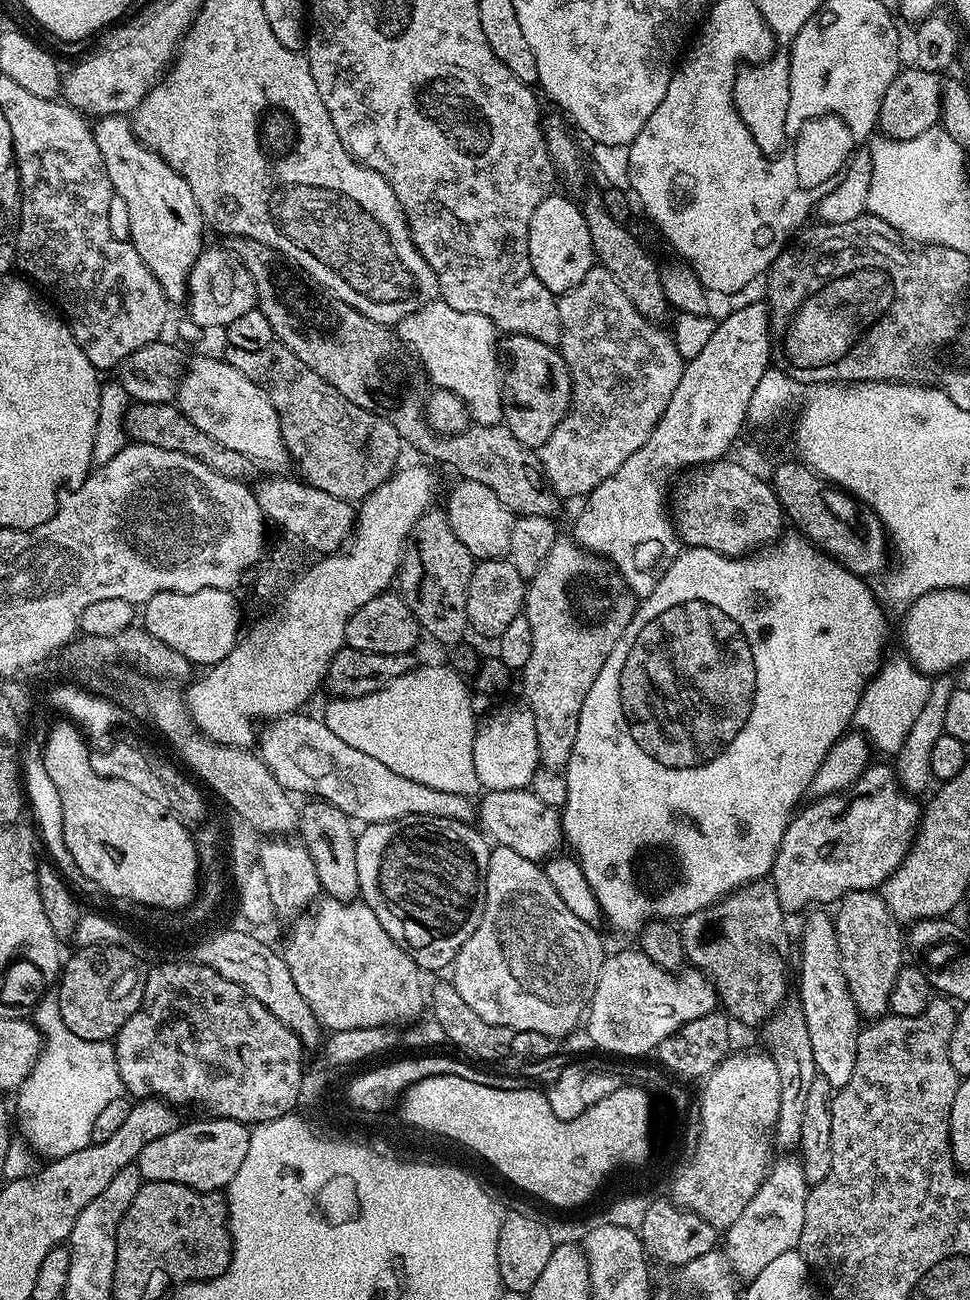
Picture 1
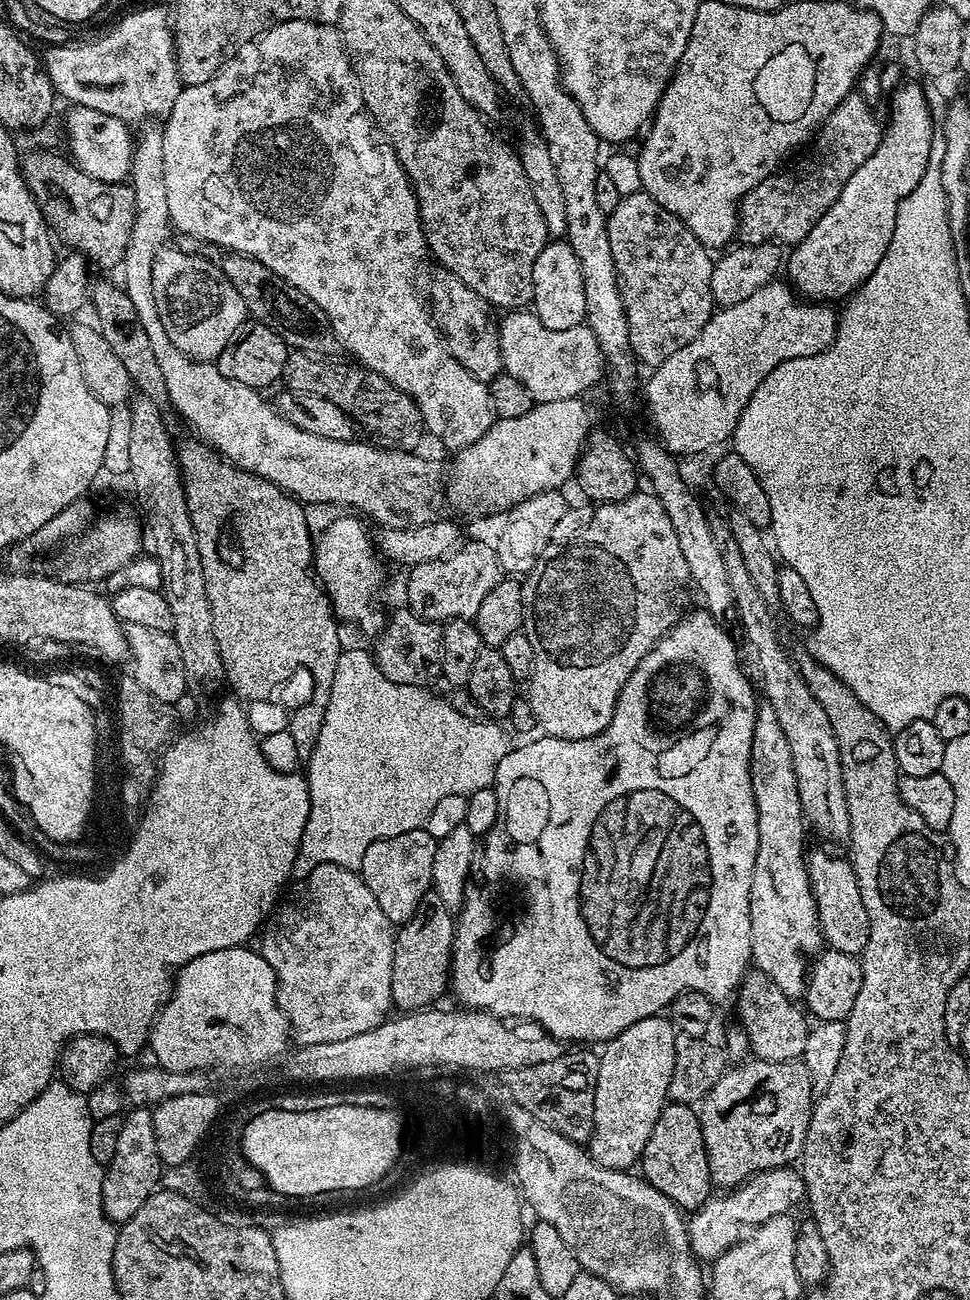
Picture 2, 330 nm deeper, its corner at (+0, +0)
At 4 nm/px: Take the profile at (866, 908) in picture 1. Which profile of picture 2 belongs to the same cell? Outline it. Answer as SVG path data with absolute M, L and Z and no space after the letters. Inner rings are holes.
M724 526L713 529L714 542L718 554L725 563L729 576L730 592L734 595L735 619L740 619L740 628L748 639L750 647L756 651L756 668L760 671L760 684L764 687L763 699L774 710L782 734L790 746L790 758L794 762L794 778L798 782L798 798L802 802L805 821L824 840L843 845L850 834L850 810L846 810L846 790L842 786L842 762L838 758L838 742L826 712L810 688L800 677L800 669L788 657L786 649L780 645L776 633L776 620L773 609L766 606L762 594L755 589L754 582L743 564L742 552L734 538Z

